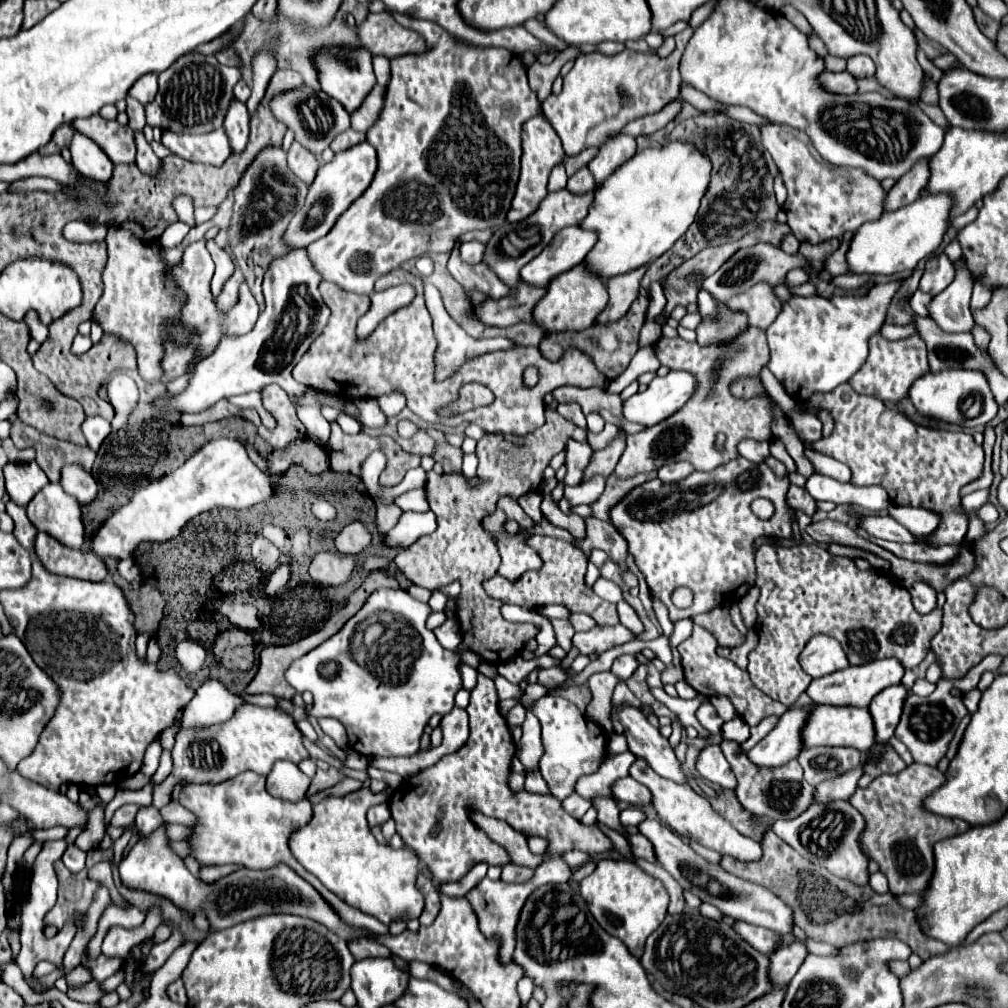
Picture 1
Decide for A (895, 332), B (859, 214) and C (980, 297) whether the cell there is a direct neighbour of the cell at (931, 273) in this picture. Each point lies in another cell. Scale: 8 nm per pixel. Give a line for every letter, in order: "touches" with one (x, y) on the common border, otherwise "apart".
A: apart
B: apart
C: apart

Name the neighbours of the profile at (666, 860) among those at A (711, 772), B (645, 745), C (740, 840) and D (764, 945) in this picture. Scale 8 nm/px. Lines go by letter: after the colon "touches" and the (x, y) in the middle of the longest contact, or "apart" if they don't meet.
A: apart
B: apart
C: touches (673, 830)
D: touches (760, 926)

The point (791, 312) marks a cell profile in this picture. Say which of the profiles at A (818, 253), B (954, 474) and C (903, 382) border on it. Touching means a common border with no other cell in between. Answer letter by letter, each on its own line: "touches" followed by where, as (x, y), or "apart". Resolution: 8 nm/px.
A: apart
B: touches (824, 391)
C: touches (866, 357)

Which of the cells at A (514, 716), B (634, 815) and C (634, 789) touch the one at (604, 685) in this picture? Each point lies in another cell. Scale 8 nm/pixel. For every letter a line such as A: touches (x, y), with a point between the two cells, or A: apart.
A: apart
B: apart
C: apart

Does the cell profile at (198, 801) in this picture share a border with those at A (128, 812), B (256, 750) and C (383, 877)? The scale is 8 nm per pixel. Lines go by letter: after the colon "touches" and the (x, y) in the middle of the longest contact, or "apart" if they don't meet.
A: apart
B: touches (230, 778)
C: touches (320, 880)

